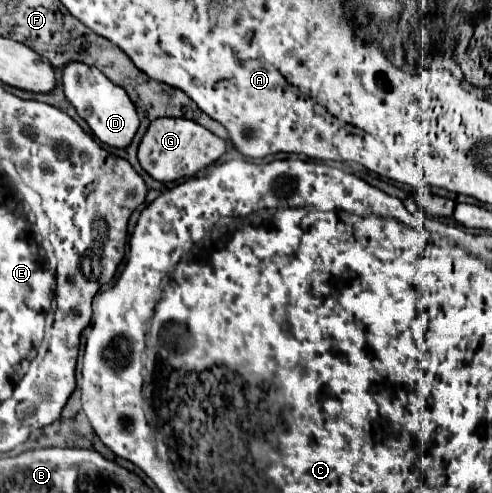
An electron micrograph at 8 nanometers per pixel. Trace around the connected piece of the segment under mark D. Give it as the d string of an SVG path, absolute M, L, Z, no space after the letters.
M74 62L64 66L64 70L62 70L62 88L64 88L68 102L88 122L88 126L92 128L92 134L100 142L104 142L112 148L130 146L130 142L134 140L134 136L138 132L140 122L138 122L134 104L130 102L124 88L112 84L102 72L98 72L98 68L90 68L86 64L74 64Z

